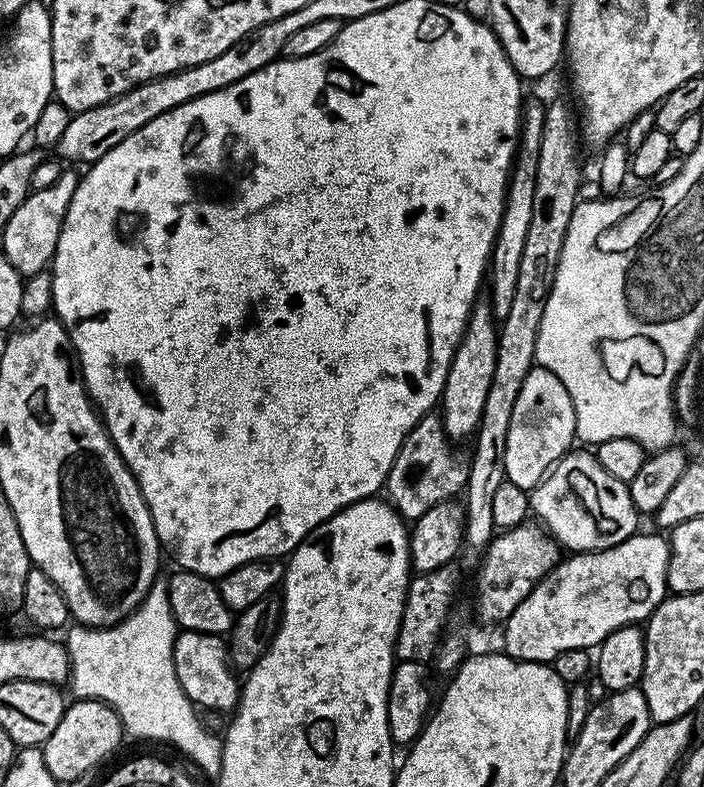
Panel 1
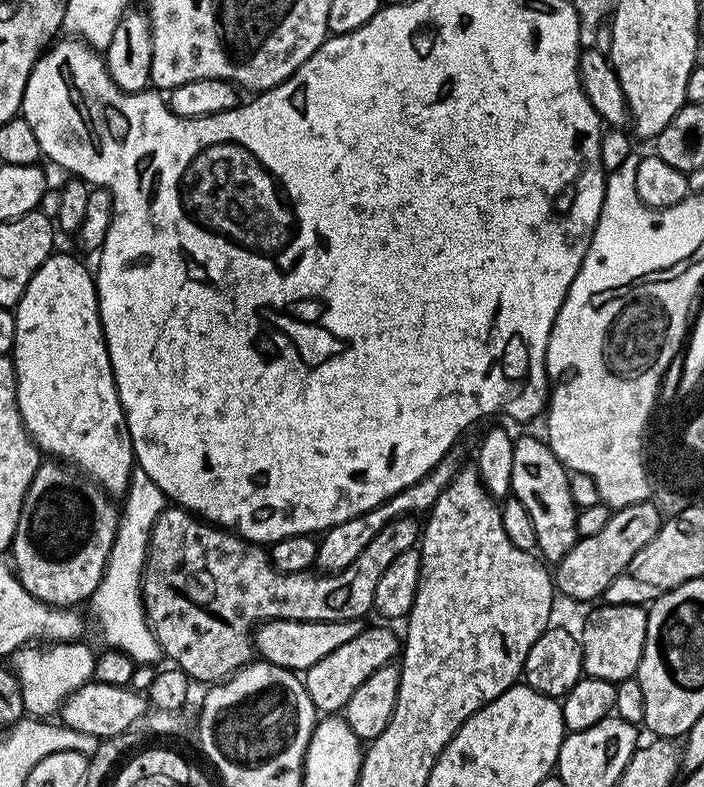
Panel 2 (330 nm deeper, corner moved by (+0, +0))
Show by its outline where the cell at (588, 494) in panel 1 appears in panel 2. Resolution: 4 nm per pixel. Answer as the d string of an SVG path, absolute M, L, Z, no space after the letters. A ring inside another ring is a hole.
M524 436L516 440L511 495L526 506L526 514L530 514L530 522L534 522L536 548L548 562L560 561L578 539L578 509L570 490L569 475L569 469L561 464L543 439Z

